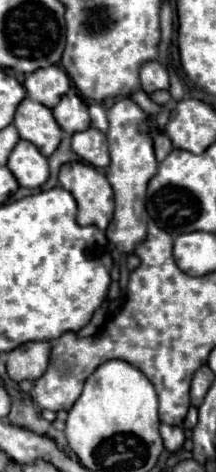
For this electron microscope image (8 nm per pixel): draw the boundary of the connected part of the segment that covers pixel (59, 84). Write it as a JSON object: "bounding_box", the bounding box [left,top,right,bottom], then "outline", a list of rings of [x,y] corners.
{"bounding_box":[23,65,69,109],"outline":[[[51,65],[47,69],[37,69],[29,73],[23,87],[33,101],[53,109],[59,103],[59,99],[69,91],[69,77],[63,71],[63,67]]]}

